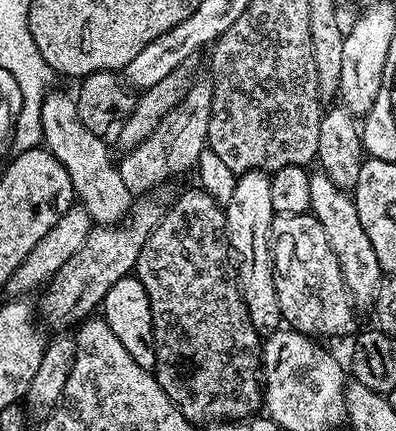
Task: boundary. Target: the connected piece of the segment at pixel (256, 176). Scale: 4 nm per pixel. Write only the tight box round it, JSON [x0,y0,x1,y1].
[226,170,282,330]

